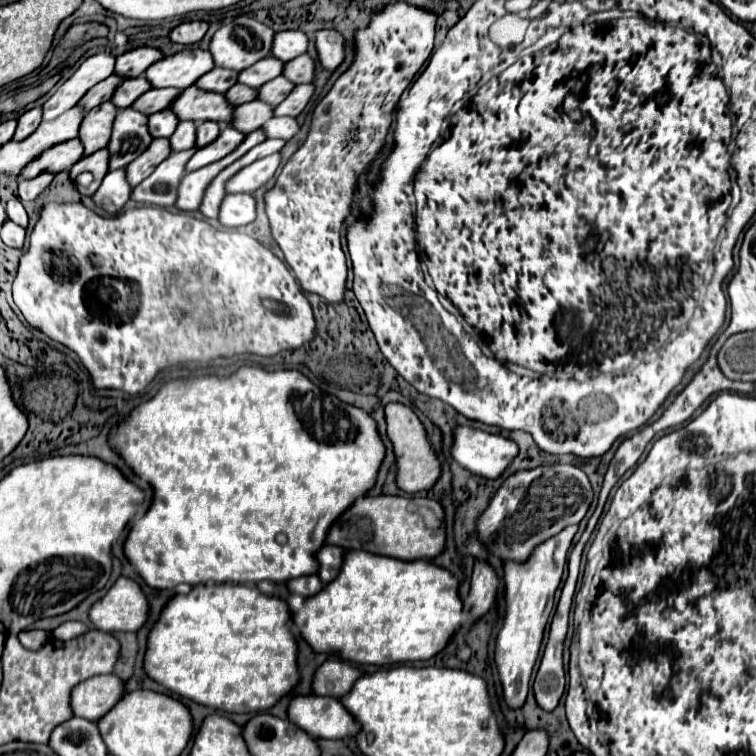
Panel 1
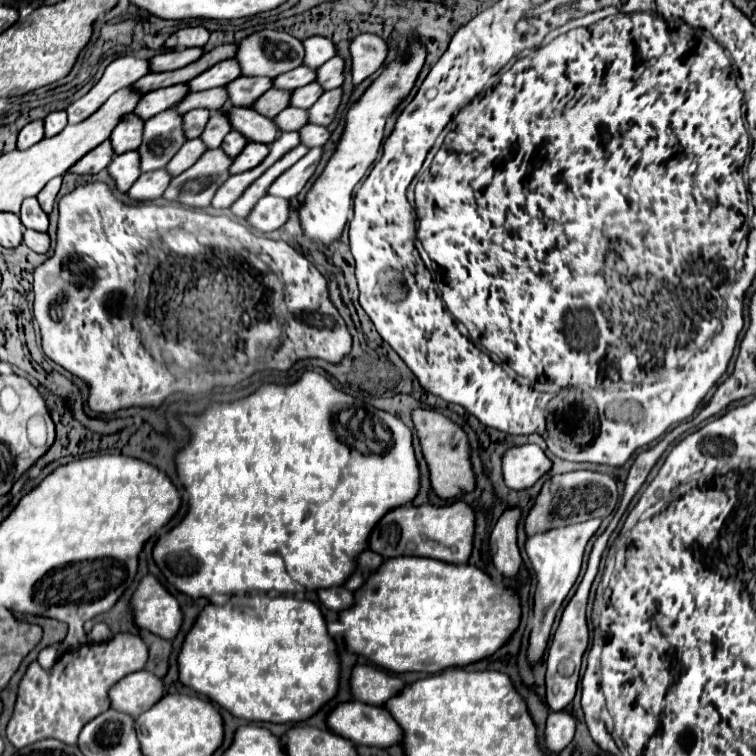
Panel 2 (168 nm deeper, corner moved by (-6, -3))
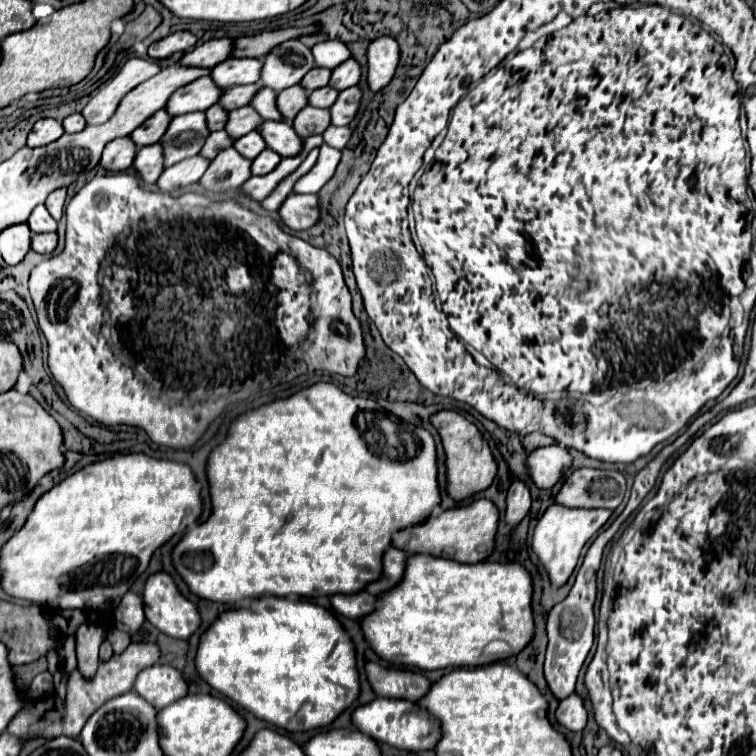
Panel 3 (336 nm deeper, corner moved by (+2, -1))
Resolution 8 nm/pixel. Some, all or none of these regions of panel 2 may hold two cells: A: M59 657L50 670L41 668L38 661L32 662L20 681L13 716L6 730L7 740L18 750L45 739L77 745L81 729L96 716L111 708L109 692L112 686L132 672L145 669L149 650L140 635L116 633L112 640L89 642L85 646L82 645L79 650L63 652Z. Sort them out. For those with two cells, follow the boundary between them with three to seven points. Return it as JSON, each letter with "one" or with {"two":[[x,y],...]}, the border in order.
{"A":"one"}

